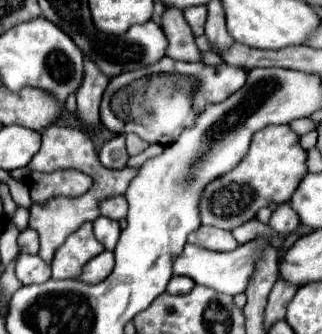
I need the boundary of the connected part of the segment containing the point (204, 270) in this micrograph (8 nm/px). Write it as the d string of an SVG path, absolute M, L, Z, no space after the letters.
M260 237L256 241L238 245L238 249L228 251L228 253L216 253L216 251L208 251L204 247L186 243L184 249L182 249L182 253L174 257L172 271L174 271L174 275L186 275L186 277L194 279L196 283L208 285L208 287L212 287L212 289L216 289L220 293L228 293L228 295L244 293L248 277L252 275L252 269L254 269L254 261L262 253L262 249L264 249L266 243L270 243L268 237Z

